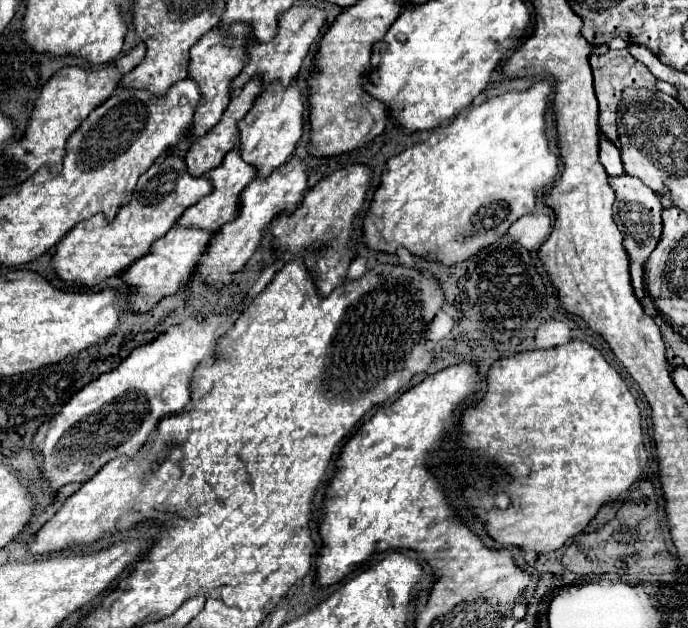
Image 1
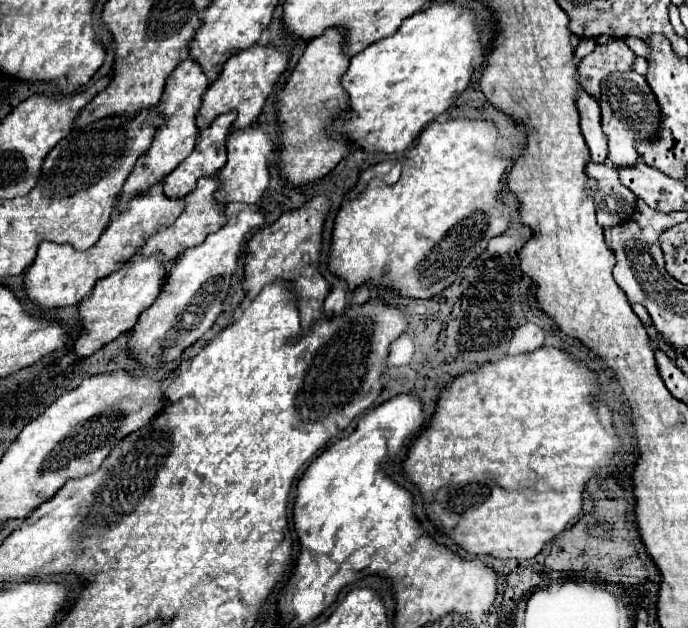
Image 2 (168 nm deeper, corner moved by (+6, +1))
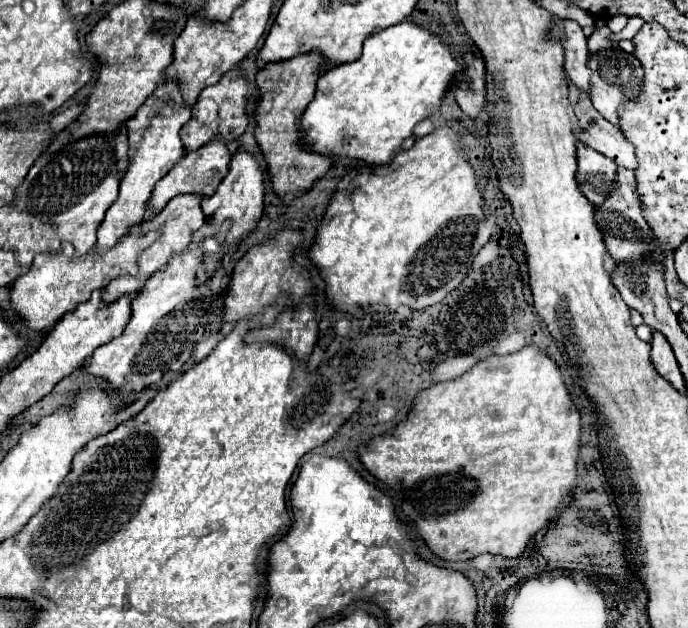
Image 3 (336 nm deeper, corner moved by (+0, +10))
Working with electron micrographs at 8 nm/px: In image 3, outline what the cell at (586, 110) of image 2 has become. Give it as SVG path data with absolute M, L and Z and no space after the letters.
M566 19L564 21L564 49L566 49L566 73L568 79L582 91L588 93L592 91L592 71L588 69L588 49L586 49L586 37L582 33L582 27L572 21Z

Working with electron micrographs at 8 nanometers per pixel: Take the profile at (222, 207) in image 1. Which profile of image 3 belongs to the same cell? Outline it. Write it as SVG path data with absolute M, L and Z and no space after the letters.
M194 193L194 195L178 195L174 199L170 199L170 203L156 215L148 217L146 221L146 229L158 229L162 227L162 235L158 241L154 241L152 247L144 249L140 255L138 255L138 273L136 277L118 277L114 281L110 281L110 285L104 289L104 301L114 301L118 299L120 295L128 295L132 291L140 291L142 285L152 277L152 273L156 273L158 269L162 269L176 253L182 253L184 249L188 249L188 245L192 243L192 237L194 233L204 225L204 213L202 213L202 199L204 195L200 193Z

